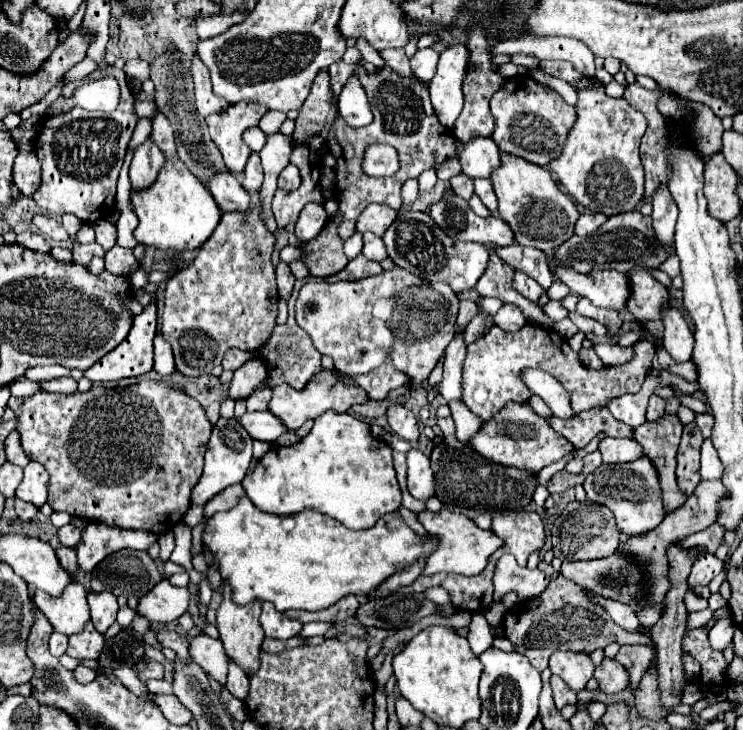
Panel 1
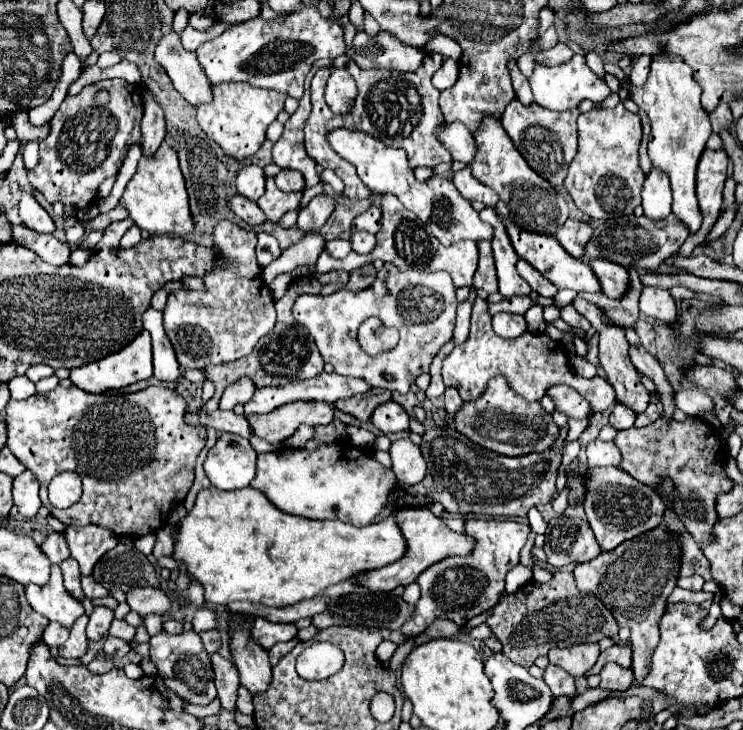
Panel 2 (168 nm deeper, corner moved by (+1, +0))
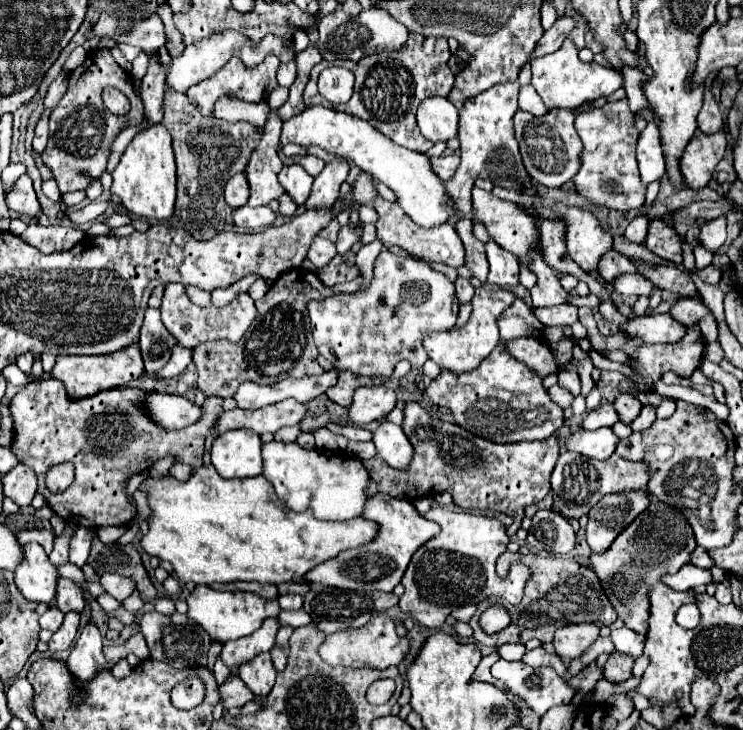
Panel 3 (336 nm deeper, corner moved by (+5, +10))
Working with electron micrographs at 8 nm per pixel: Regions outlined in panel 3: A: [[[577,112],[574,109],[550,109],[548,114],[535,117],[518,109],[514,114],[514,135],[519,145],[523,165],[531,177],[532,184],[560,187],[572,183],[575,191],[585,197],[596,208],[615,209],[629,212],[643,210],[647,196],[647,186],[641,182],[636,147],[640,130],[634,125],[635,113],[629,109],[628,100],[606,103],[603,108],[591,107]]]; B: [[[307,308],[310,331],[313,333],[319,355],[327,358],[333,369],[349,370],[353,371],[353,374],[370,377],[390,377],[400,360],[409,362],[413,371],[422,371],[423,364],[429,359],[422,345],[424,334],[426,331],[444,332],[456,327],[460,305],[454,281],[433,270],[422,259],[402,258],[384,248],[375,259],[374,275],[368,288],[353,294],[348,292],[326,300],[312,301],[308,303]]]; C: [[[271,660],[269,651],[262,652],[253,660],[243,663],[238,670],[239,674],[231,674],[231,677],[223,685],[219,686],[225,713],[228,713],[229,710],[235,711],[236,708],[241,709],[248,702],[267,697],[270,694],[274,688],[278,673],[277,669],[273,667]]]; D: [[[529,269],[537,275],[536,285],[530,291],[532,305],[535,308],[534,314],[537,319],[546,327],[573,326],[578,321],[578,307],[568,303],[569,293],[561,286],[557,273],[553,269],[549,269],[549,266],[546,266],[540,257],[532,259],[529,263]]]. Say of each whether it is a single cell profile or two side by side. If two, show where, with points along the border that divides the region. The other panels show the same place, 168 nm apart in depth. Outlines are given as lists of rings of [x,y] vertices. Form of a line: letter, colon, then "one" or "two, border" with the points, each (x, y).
A: two, border (577, 112), (573, 127), (582, 149), (579, 154), (580, 166), (572, 182)
B: one
C: two, border (238, 674), (238, 677), (256, 698)
D: two, border (568, 303), (541, 306), (535, 309)

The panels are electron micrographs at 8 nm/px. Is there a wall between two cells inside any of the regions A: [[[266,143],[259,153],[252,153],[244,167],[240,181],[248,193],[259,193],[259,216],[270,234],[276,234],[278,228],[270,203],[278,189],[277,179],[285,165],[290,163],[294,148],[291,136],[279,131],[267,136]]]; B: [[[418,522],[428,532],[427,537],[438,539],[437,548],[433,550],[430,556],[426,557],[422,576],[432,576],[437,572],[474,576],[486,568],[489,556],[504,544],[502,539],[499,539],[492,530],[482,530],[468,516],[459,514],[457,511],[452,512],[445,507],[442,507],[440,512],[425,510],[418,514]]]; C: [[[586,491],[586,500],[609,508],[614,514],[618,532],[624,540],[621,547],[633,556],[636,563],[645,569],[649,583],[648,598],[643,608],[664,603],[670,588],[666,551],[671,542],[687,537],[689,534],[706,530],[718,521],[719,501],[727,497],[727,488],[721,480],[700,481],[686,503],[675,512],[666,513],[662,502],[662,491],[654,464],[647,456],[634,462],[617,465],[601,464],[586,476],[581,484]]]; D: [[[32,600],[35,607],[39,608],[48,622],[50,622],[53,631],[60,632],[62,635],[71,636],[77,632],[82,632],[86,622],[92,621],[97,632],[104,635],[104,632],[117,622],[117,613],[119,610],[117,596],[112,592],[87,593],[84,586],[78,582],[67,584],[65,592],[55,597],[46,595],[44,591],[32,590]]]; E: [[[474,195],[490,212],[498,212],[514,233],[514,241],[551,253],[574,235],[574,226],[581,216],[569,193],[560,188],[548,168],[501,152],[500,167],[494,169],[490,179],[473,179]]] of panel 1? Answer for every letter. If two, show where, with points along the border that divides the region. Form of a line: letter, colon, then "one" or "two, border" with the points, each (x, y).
A: two, border (259, 153), (260, 167), (264, 175), (259, 192)
B: one
C: two, border (667, 513), (660, 523), (650, 531), (624, 538)
D: two, border (87, 593), (86, 600), (91, 620)
E: two, border (490, 179), (489, 181), (497, 201), (497, 210)

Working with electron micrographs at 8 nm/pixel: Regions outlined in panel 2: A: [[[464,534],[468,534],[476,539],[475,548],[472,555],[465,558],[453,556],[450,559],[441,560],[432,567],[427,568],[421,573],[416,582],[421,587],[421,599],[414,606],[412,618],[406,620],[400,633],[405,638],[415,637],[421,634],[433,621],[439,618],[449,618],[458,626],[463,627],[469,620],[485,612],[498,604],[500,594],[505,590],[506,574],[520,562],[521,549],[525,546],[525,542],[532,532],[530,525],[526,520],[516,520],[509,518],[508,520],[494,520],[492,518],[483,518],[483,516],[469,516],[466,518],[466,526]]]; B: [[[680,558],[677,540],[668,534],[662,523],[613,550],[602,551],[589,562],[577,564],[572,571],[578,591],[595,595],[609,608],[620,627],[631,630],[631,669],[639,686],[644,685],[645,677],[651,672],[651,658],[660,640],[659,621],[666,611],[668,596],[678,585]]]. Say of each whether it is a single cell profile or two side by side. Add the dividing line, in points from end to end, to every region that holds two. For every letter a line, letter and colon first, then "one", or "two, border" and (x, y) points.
A: one
B: one

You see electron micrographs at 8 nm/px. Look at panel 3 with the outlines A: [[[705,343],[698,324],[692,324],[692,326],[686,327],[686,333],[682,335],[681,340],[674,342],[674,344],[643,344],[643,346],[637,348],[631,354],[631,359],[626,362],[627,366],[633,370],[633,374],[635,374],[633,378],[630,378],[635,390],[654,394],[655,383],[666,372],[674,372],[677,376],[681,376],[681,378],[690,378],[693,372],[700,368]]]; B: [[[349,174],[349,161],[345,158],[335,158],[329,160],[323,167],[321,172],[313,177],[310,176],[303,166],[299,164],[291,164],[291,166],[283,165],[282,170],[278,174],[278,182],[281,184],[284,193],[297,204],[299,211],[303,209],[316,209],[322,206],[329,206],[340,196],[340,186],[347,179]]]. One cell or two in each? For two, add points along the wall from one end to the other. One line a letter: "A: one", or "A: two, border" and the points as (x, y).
A: one
B: two, border (314, 177), (310, 193), (303, 204), (303, 208)

